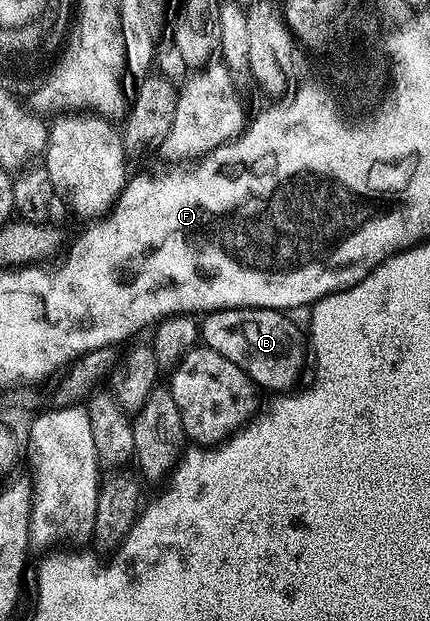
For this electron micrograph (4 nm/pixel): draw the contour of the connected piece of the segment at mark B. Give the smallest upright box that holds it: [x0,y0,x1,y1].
[200,308,302,392]

